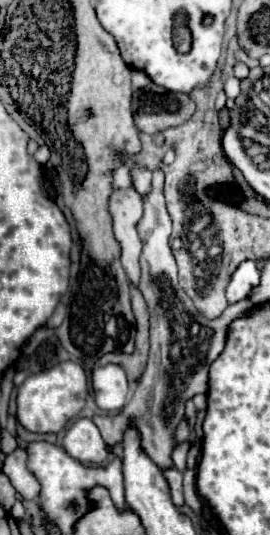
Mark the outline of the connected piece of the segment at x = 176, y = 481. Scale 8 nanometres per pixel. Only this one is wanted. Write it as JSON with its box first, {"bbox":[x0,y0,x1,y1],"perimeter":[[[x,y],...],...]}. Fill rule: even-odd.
{"bbox":[165,468,185,508],"perimeter":[[[173,468],[173,472],[165,472],[165,478],[167,478],[169,486],[171,486],[171,494],[173,494],[175,506],[181,508],[185,504],[185,500],[183,500],[183,474]]]}

